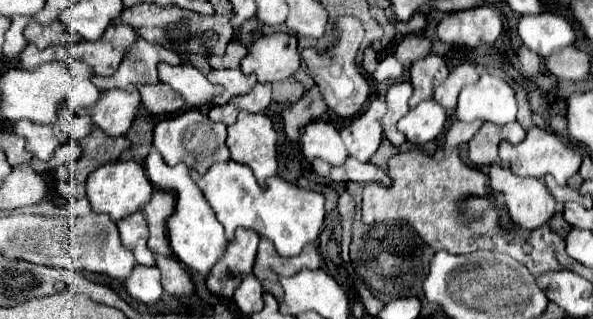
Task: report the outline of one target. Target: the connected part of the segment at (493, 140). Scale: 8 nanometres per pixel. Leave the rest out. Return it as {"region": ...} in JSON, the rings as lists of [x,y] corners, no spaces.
{"region":[[[484,123],[478,133],[470,139],[470,161],[476,165],[492,165],[498,163],[498,143],[500,143],[500,127],[494,123]]]}

